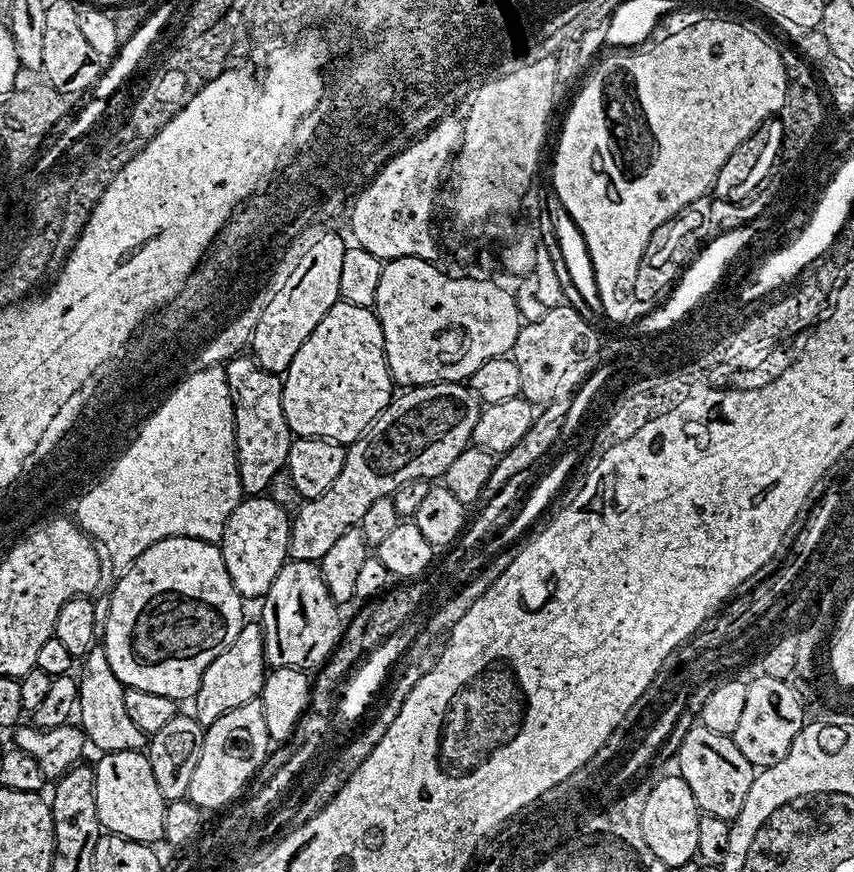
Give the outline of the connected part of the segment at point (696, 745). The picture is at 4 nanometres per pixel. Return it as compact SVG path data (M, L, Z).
M696 722L680 740L680 749L676 752L675 771L690 786L694 802L705 817L717 816L720 820L731 822L742 810L746 794L755 782L758 772L752 763L738 750L731 735L710 730L706 725Z

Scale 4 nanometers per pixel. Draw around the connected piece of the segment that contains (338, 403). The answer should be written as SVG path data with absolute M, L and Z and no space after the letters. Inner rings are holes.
M343 302L330 306L326 318L314 326L314 334L294 354L294 362L283 373L282 383L282 410L293 437L322 438L345 446L354 443L394 398L394 381L384 353L384 331L375 311Z

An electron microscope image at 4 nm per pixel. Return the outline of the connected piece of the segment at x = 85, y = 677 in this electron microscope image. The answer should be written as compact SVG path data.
M96 646L83 657L84 673L79 673L80 698L78 701L78 724L83 729L87 743L106 752L139 752L145 747L146 733L134 726L130 714L126 714L124 685L110 670L103 647Z

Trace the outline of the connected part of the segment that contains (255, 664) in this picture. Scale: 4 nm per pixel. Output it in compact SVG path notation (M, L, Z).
M256 622L245 623L238 638L221 656L214 658L200 679L200 688L194 697L194 715L196 720L205 726L218 722L222 714L230 710L238 710L238 706L251 704L264 689L266 661L264 659L264 634Z

